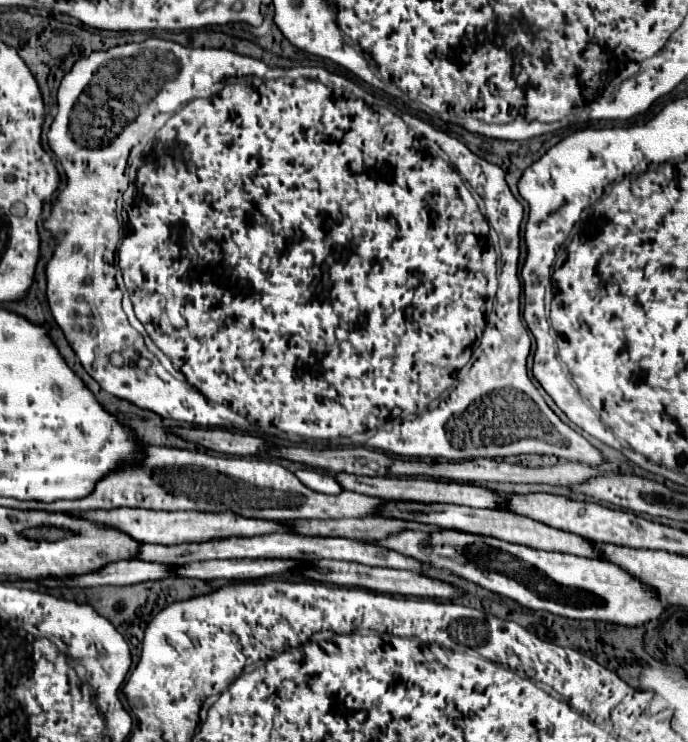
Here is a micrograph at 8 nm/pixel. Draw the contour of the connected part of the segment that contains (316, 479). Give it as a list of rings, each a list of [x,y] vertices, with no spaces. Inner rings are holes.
[[[298,469],[296,471],[298,479],[310,487],[312,491],[318,491],[318,493],[326,493],[326,491],[342,491],[342,485],[336,481],[334,475],[330,473],[320,473],[316,469]]]

